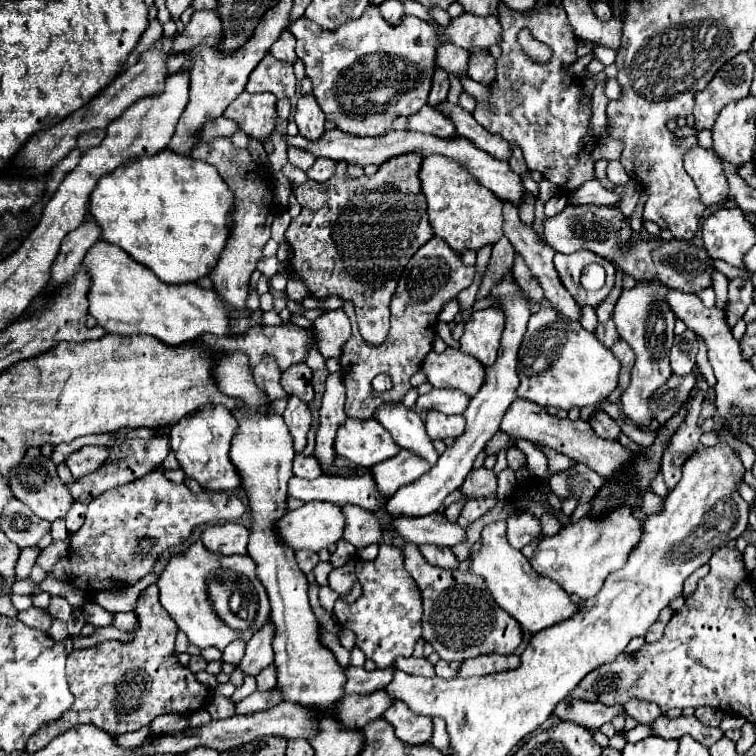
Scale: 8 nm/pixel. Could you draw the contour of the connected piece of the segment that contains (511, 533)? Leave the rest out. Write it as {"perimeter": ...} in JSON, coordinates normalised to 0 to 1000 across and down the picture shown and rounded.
{"perimeter":[[[684,676],[671,687],[671,710],[673,718],[684,726],[692,726],[694,721],[700,721],[708,713],[718,713],[718,700],[716,700],[716,689],[710,684],[705,684],[697,676]]]}

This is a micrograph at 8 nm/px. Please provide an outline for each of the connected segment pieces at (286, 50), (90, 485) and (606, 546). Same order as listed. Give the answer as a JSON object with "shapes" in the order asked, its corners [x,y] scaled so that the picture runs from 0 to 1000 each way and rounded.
{"shapes":[[[[377,38],[369,52],[358,60],[358,73],[372,78],[372,81],[380,81],[380,83],[388,83],[393,78],[390,73],[390,49],[385,46],[382,38]]],[[[187,565],[187,567],[157,567],[149,573],[149,581],[144,583],[142,589],[142,597],[144,597],[144,604],[139,607],[139,612],[118,626],[118,628],[110,628],[107,634],[97,636],[91,644],[99,665],[94,668],[91,679],[86,681],[86,689],[89,689],[89,702],[91,705],[99,705],[107,694],[110,694],[110,681],[112,681],[112,673],[118,668],[118,663],[123,663],[123,657],[139,652],[142,647],[149,647],[149,644],[157,644],[157,642],[165,642],[165,639],[173,639],[184,631],[192,631],[194,626],[205,623],[208,615],[216,612],[216,607],[224,602],[224,578],[221,575],[210,575],[205,567],[200,565]]],[[[816,673],[816,679],[806,679],[800,689],[779,689],[771,684],[758,694],[742,697],[737,708],[713,716],[708,734],[702,737],[702,750],[710,761],[731,766],[753,787],[776,795],[795,782],[806,758],[827,747],[827,737],[837,729],[837,721],[843,721],[845,708],[848,687],[840,679],[832,679],[832,673]]]]}

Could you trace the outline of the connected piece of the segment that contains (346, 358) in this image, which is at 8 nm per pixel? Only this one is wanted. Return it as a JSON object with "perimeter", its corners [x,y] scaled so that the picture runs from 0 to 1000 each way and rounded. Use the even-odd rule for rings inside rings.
{"perimeter":[[[573,313],[565,319],[538,348],[525,385],[517,396],[517,438],[512,443],[512,451],[507,451],[501,459],[485,456],[472,433],[467,401],[456,398],[454,411],[462,417],[467,440],[454,456],[454,470],[451,470],[451,496],[454,507],[459,512],[459,533],[456,533],[456,546],[459,552],[472,552],[472,554],[493,554],[496,544],[504,536],[512,533],[530,533],[536,520],[544,515],[541,499],[557,488],[557,472],[570,464],[573,448],[575,448],[575,433],[578,433],[578,419],[591,398],[604,393],[607,385],[623,377],[626,372],[626,353],[615,353],[607,335],[594,329],[589,319],[581,313]],[[512,493],[520,501],[520,515],[507,522],[493,522],[491,520],[491,504],[501,496]]]}

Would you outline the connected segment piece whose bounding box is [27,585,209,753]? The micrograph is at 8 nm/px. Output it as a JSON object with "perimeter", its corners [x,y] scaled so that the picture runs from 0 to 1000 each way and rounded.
{"perimeter":[[[197,774],[192,782],[187,782],[179,816],[181,832],[176,835],[176,845],[171,851],[139,848],[91,864],[89,901],[94,917],[99,919],[97,938],[91,938],[91,943],[86,943],[81,951],[70,954],[70,959],[54,964],[54,970],[46,970],[36,980],[38,996],[57,991],[65,980],[104,956],[120,956],[152,975],[160,970],[184,967],[213,943],[250,946],[255,938],[269,935],[276,911],[269,903],[261,903],[255,890],[229,866],[234,827],[210,798],[208,774]]]}

